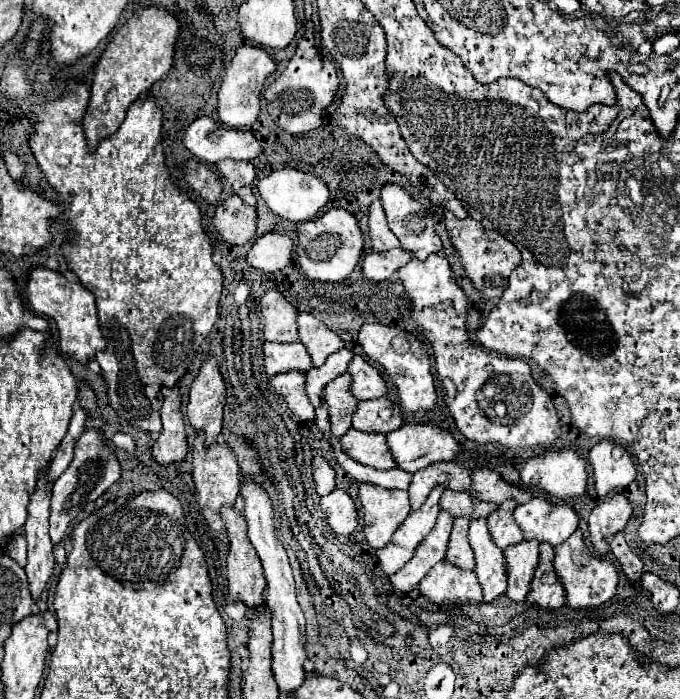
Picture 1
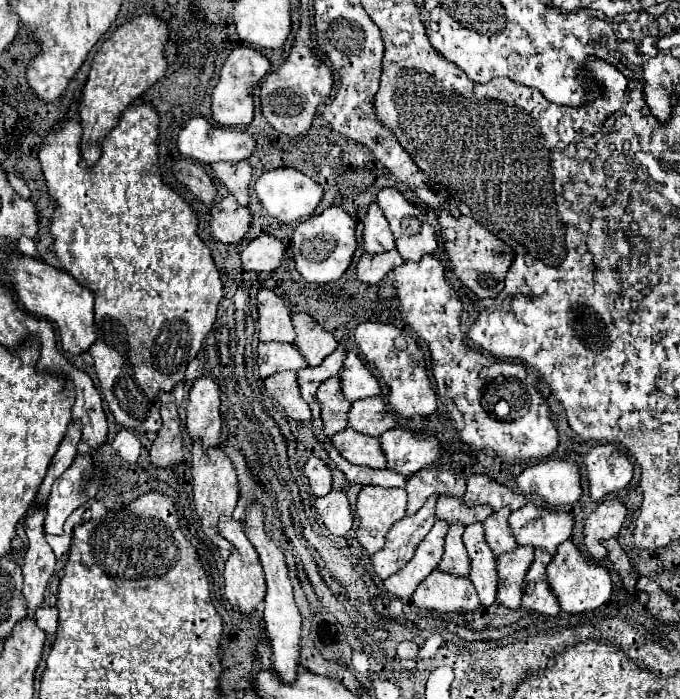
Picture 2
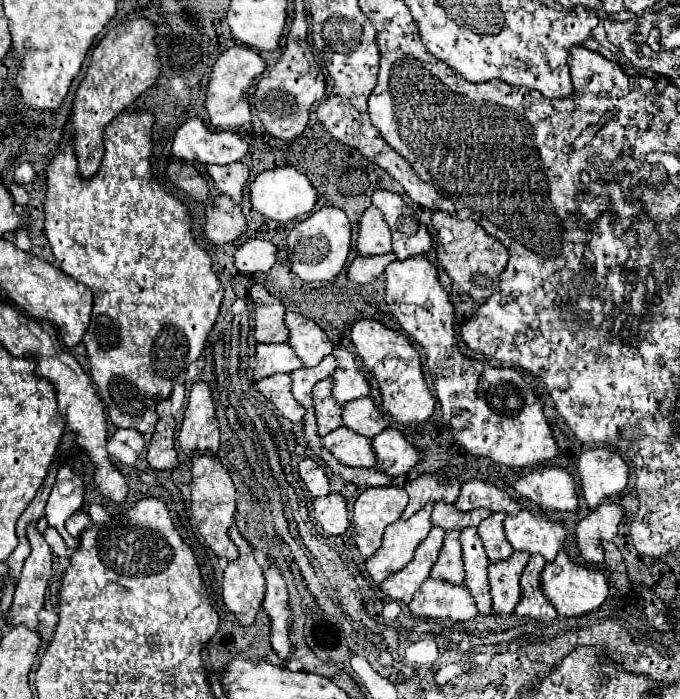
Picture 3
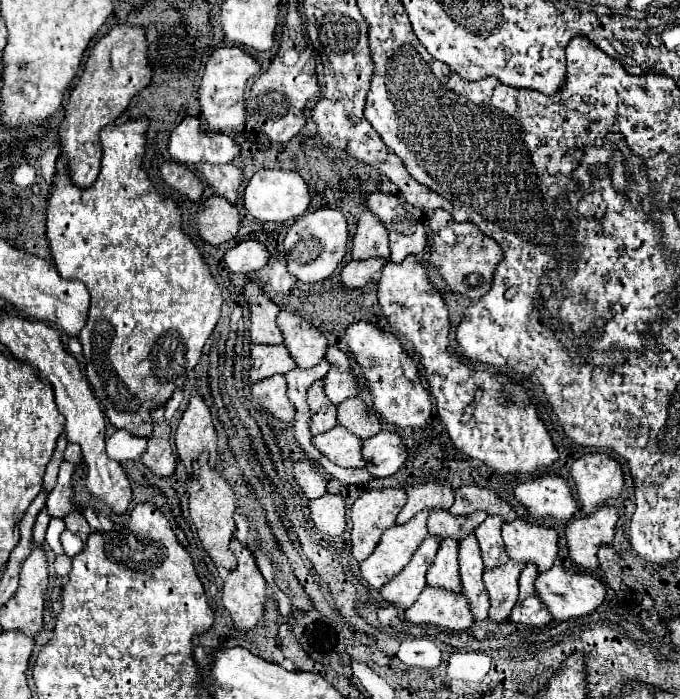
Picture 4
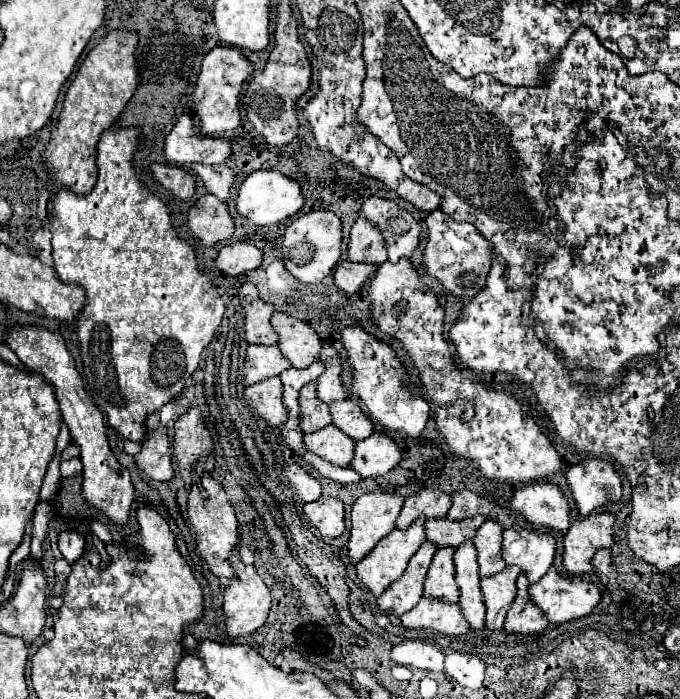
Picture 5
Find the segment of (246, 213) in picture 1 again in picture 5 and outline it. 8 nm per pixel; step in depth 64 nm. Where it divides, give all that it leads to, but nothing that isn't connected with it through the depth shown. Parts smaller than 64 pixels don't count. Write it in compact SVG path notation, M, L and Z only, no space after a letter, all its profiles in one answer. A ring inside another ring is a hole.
M204 194L188 210L188 230L204 246L214 246L232 236L234 222L224 202L220 202L212 194Z

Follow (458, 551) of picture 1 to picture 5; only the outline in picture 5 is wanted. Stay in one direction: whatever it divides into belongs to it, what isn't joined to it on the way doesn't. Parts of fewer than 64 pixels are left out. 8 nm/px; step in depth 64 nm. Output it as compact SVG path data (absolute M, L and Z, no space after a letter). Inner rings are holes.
M436 550L430 570L426 574L426 588L424 596L456 604L458 602L458 586L454 582L454 564L452 564L454 550Z

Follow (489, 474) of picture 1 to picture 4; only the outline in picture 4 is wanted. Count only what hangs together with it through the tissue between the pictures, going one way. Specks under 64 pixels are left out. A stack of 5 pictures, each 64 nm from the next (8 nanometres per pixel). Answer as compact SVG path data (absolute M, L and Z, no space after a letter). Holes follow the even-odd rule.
M462 486L454 492L454 504L450 514L454 516L468 516L476 510L490 510L492 516L502 516L504 522L516 520L516 512L504 500L500 500L494 492L478 486Z

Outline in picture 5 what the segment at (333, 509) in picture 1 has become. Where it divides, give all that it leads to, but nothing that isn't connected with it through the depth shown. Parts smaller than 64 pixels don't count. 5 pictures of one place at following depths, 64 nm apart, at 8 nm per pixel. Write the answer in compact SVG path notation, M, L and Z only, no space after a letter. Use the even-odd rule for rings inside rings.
M320 496L318 500L304 504L306 520L326 538L336 538L344 532L344 504L332 496Z

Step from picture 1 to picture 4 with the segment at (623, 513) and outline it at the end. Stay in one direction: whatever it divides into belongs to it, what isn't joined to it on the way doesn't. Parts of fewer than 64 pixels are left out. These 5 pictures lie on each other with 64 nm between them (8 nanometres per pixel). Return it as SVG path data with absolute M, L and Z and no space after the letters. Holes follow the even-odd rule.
M600 508L590 516L572 520L566 526L568 540L568 556L572 564L582 568L584 572L592 572L598 568L596 552L602 544L612 544L614 526L618 522L618 514L614 508Z

